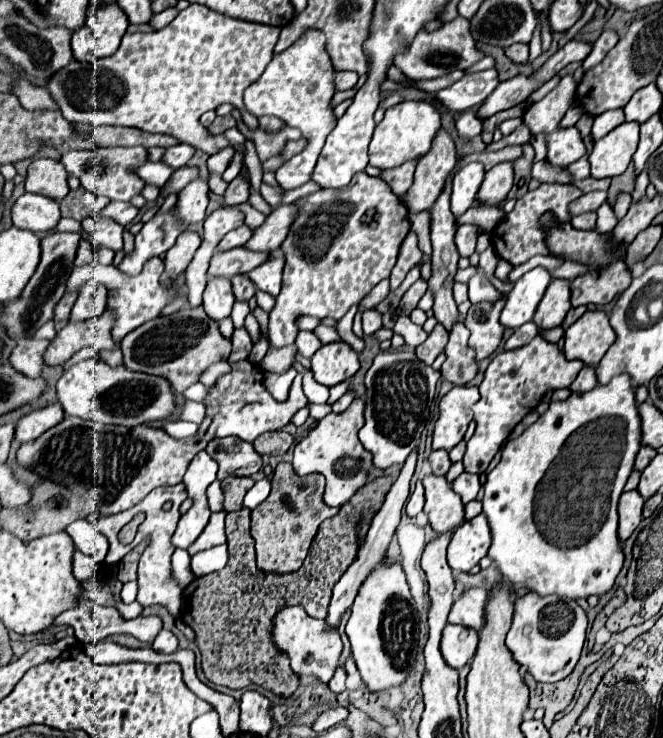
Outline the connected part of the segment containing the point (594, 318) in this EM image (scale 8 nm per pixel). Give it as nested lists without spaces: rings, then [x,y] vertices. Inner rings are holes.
[[[586,310],[564,334],[564,354],[578,358],[588,366],[596,366],[604,352],[614,344],[616,332],[604,310]]]

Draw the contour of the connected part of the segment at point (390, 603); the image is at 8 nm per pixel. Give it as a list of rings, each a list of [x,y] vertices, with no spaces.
[[[384,562],[366,578],[352,604],[352,614],[346,624],[346,634],[352,644],[352,658],[370,692],[400,686],[412,668],[412,658],[418,648],[418,612],[410,596],[406,574],[400,564],[386,566]]]

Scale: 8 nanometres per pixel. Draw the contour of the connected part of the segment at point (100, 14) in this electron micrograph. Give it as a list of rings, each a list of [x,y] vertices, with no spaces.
[[[118,2],[96,8],[96,12],[90,12],[86,22],[72,36],[74,58],[92,62],[114,54],[128,24],[128,16]]]

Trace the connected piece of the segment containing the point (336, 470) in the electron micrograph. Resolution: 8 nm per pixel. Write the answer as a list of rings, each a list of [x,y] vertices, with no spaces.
[[[356,398],[346,412],[342,412],[342,414],[330,412],[328,416],[324,416],[318,422],[318,426],[306,438],[302,438],[294,446],[292,466],[298,474],[320,472],[326,476],[324,502],[328,506],[346,504],[356,494],[356,490],[368,482],[368,470],[374,468],[372,454],[368,450],[364,450],[364,446],[358,440],[358,428],[364,422],[364,406],[366,406],[366,402],[362,398]]]

